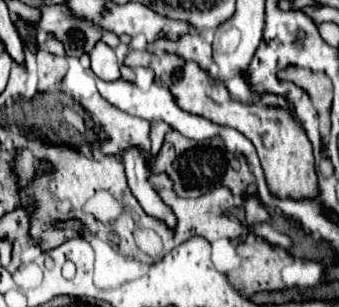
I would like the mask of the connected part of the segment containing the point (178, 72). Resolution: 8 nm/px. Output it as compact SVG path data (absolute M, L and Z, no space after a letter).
M144 52L140 66L152 68L156 72L156 76L168 86L170 94L174 94L174 100L182 110L204 116L216 124L232 126L240 130L244 136L248 136L258 150L266 184L272 196L294 198L294 200L306 200L318 196L318 176L314 168L312 144L306 132L294 122L294 116L288 108L242 106L240 102L234 102L228 96L224 84L212 80L196 62L182 62L174 54L164 54L164 60L160 60L154 54L150 56Z

